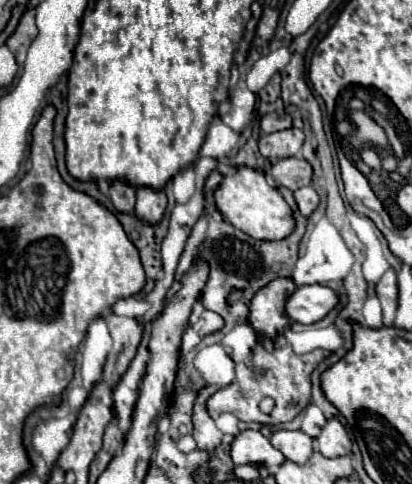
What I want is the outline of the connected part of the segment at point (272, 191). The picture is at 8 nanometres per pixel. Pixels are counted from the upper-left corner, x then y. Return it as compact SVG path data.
M238 167L238 171L232 177L224 177L222 185L214 193L218 211L240 231L254 239L262 241L280 241L288 237L294 227L296 219L292 215L290 205L284 201L284 197L278 193L276 187L266 183L264 173L248 169L248 167Z

